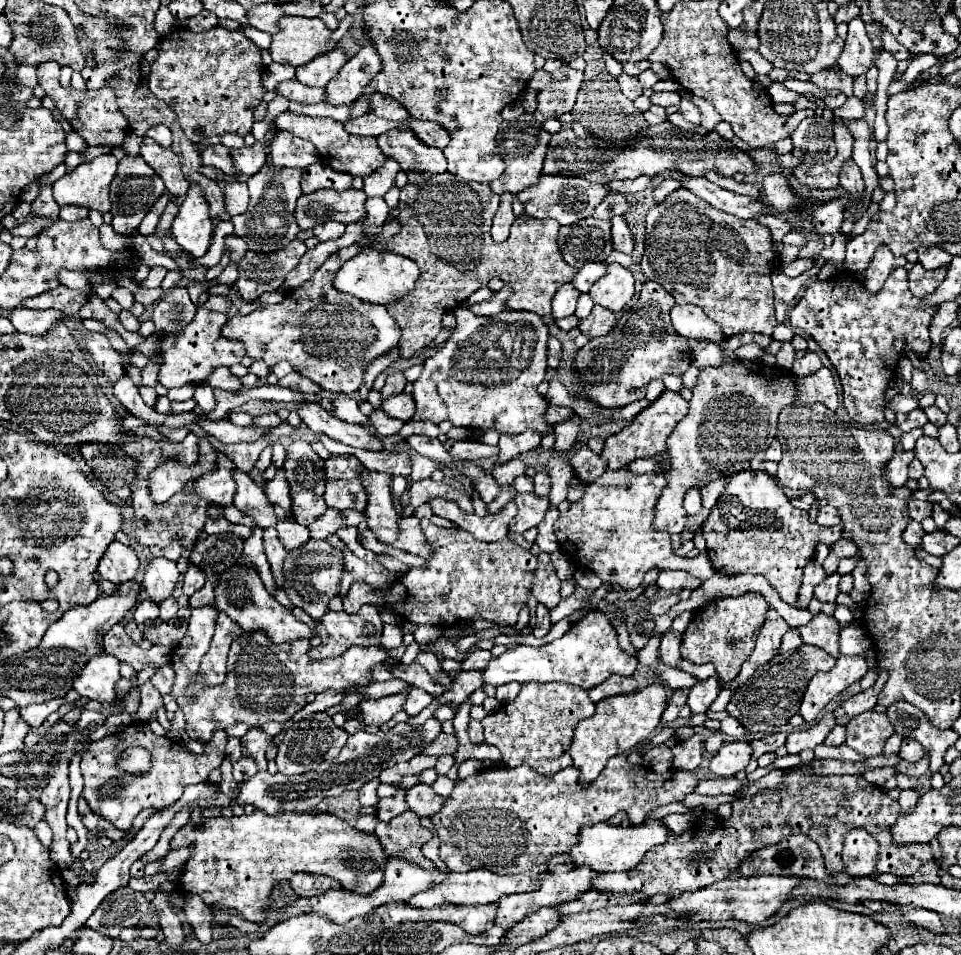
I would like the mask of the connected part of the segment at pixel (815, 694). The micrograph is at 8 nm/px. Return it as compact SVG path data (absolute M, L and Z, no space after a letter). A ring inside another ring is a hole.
M840 655L834 669L812 677L798 713L804 717L804 721L808 723L814 721L832 697L836 697L840 691L850 687L854 681L862 679L866 671L868 671L868 663L862 655L854 655L854 657Z

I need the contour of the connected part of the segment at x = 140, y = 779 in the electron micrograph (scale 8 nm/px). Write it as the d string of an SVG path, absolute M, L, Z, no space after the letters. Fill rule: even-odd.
M146 723L138 725L128 725L120 733L106 735L104 739L92 743L92 747L84 753L82 757L82 775L84 775L84 791L82 795L86 797L90 809L96 815L106 817L110 823L114 823L118 829L130 829L132 819L146 807L168 807L182 795L184 787L190 783L204 783L208 781L208 775L212 769L220 767L222 759L226 757L224 747L226 747L226 733L222 729L214 731L212 739L206 743L204 753L196 755L192 751L186 751L180 747L180 743L168 739L168 737L158 737L152 733L152 729ZM128 747L144 747L152 755L152 767L144 775L130 775L122 771L116 761L118 757L128 749Z

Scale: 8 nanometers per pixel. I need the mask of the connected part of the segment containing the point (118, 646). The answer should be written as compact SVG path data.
M116 623L106 635L104 635L104 651L118 657L120 661L132 665L136 671L142 671L148 665L168 665L170 663L170 649L140 649L124 631L122 623Z

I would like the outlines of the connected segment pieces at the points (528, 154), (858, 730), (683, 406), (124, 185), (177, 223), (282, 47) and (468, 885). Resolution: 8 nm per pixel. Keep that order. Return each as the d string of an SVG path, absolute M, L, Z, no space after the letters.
M524 113L524 115L520 115L514 121L502 121L500 129L498 129L498 139L496 139L498 145L496 147L502 149L500 153L502 153L502 159L506 163L506 169L496 181L490 183L492 191L496 195L502 195L504 191L520 193L526 187L532 187L534 183L538 183L538 177L542 173L542 161L544 161L544 155L546 155L548 141L550 141L550 133L530 113Z
M866 711L846 725L846 745L866 757L882 753L886 739L888 719L882 713Z
M664 389L662 395L650 403L650 407L640 411L636 415L636 419L628 423L628 427L624 427L620 433L616 433L604 441L604 449L602 449L600 457L608 463L606 469L610 469L610 471L622 469L622 465L628 461L648 459L648 457L654 457L656 453L664 451L666 449L666 437L674 431L674 427L686 415L686 411L688 411L686 399L676 391Z
M126 155L118 163L118 173L110 187L110 201L112 201L110 213L114 215L114 221L112 221L114 231L124 235L124 233L136 229L140 225L140 221L144 219L144 215L150 211L150 207L156 203L156 199L162 195L162 191L164 191L162 179L150 169L150 165L142 159L142 155L136 155L136 157Z
M190 185L184 197L172 223L172 237L194 257L202 257L208 251L212 241L212 219L208 215L208 201L198 185Z
M282 17L280 33L272 37L270 55L274 61L284 61L298 67L302 63L310 63L318 55L328 53L330 35L332 31L318 17Z
M470 869L466 873L456 873L450 871L446 875L444 881L432 885L430 889L414 895L410 901L406 901L406 905L410 907L424 907L424 909L432 909L432 907L440 907L444 903L452 903L452 905L478 905L478 903L496 903L502 895L510 895L510 893L522 893L522 891L532 891L532 887L538 887L540 877L524 877L524 875L496 875L490 869Z

